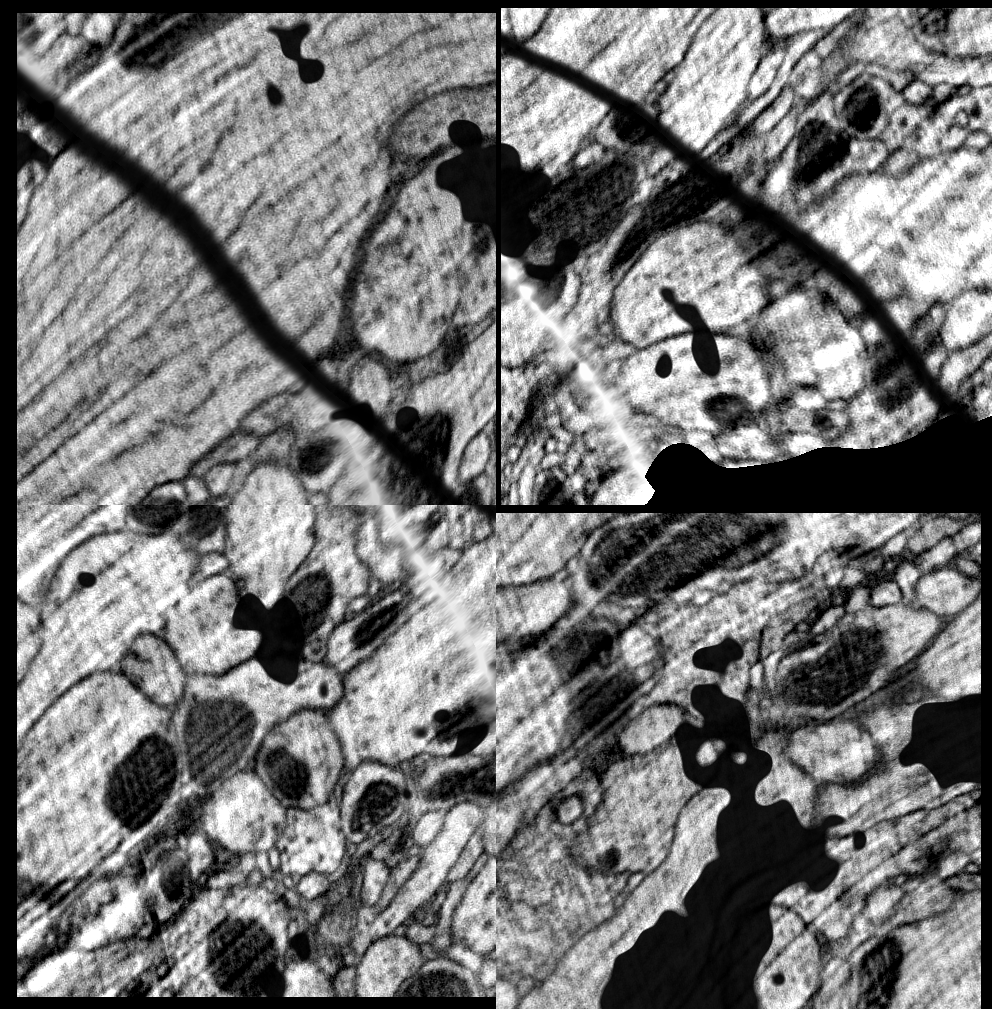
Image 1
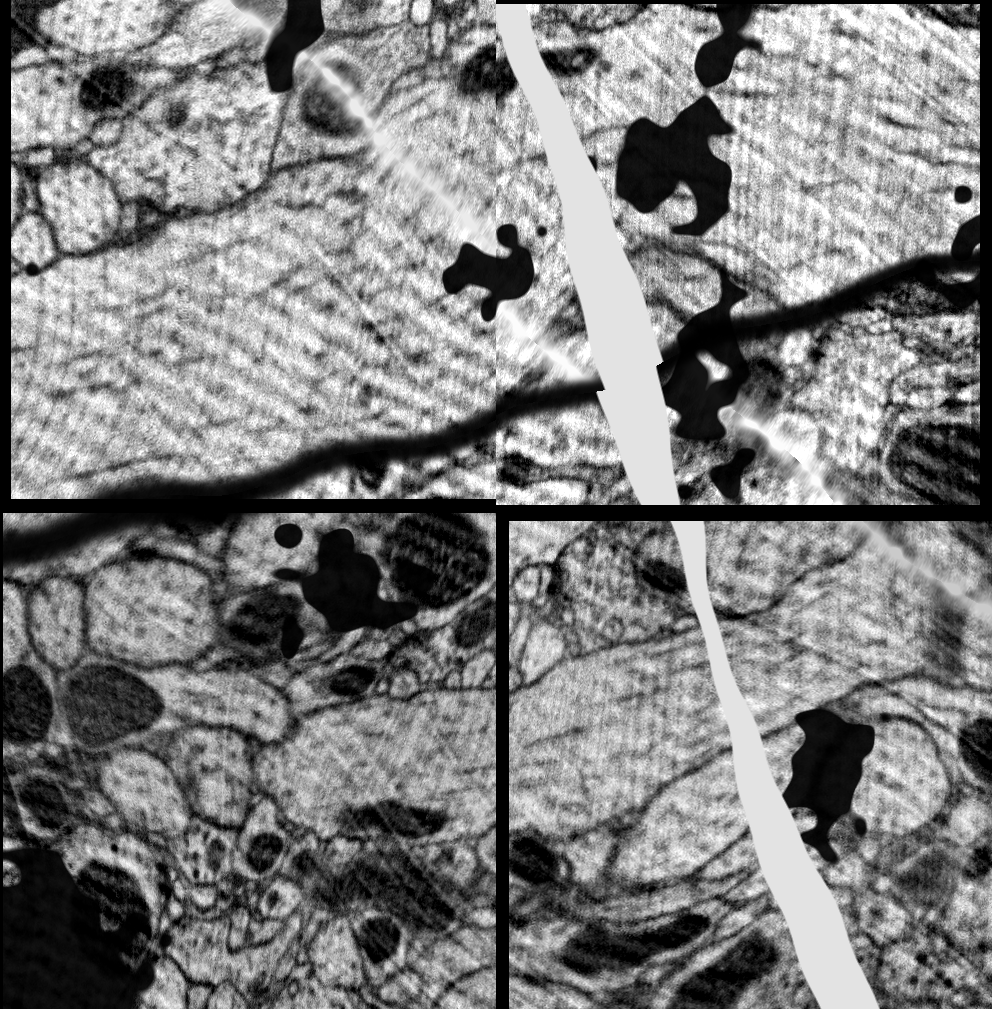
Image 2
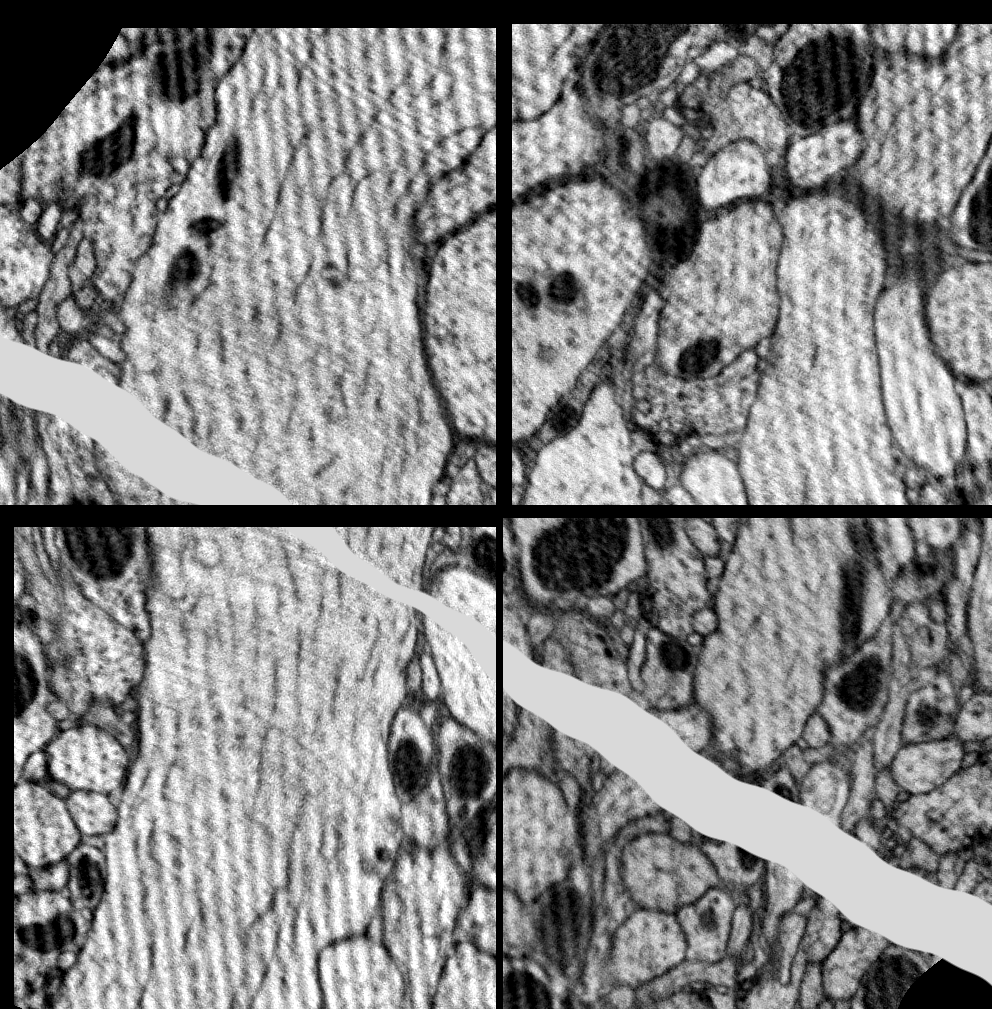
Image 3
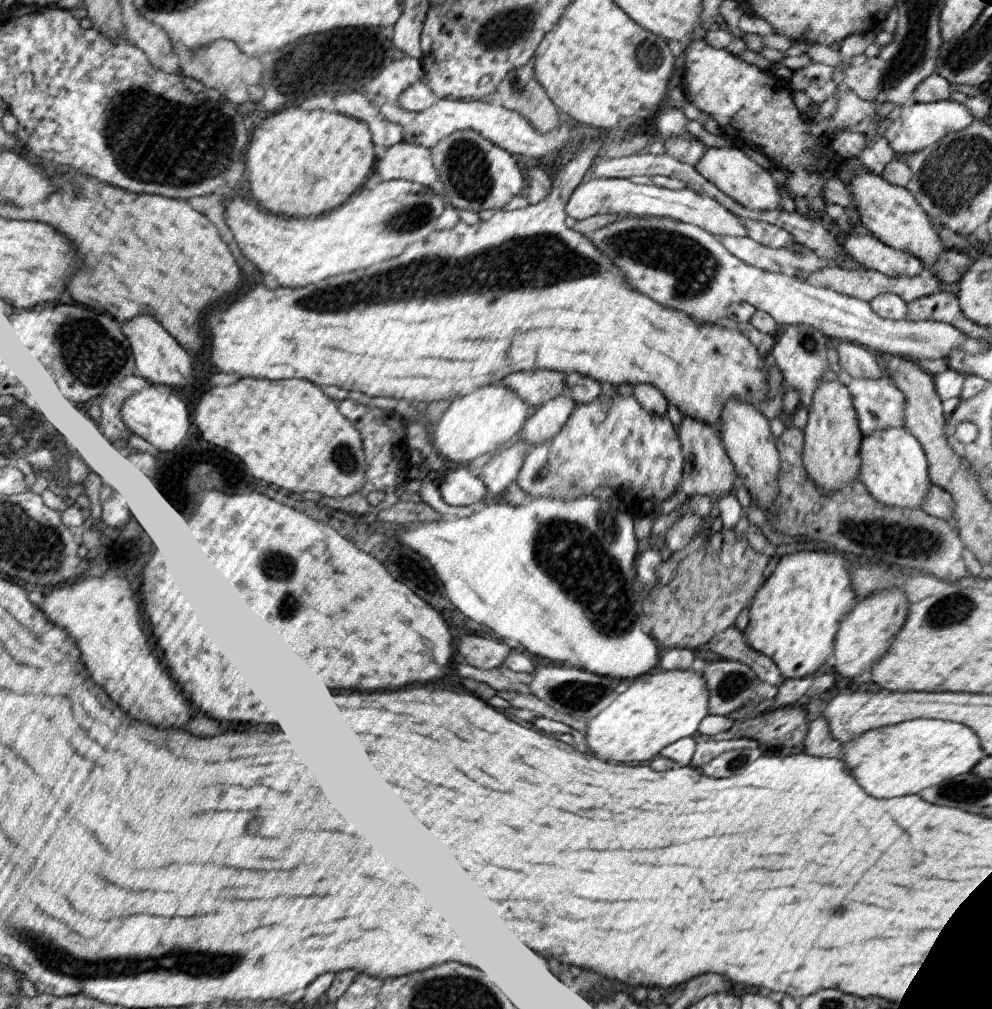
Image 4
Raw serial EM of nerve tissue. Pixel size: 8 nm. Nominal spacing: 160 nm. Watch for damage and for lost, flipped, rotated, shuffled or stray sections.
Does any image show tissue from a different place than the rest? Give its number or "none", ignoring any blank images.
none

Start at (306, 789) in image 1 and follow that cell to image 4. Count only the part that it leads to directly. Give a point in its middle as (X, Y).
(830, 442)

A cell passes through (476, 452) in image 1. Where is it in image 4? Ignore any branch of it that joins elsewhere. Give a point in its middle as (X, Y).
(460, 487)

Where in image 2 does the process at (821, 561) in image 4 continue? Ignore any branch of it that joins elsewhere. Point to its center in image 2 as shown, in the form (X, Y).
(144, 609)

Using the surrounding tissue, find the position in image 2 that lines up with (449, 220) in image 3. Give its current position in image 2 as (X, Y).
(679, 293)

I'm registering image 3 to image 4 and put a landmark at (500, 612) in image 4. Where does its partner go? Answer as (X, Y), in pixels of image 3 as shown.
(550, 481)

